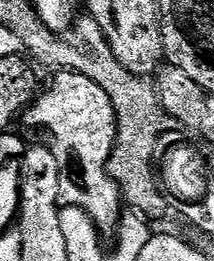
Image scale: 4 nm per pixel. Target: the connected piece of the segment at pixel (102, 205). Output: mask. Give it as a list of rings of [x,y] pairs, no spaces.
[[[61,71],[49,85],[49,90],[42,92],[37,100],[25,110],[23,122],[38,137],[40,144],[55,155],[55,163],[59,163],[59,195],[58,202],[62,206],[70,205],[85,210],[85,213],[98,230],[105,235],[113,235],[121,223],[123,216],[123,200],[120,188],[108,175],[108,163],[111,159],[112,149],[116,143],[117,121],[115,109],[107,92],[99,87],[98,83],[81,73]]]

